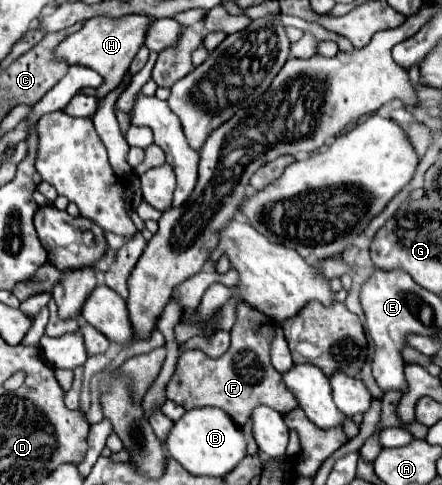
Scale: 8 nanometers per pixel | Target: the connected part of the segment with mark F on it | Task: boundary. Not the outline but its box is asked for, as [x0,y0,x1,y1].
[166,298,298,426]

